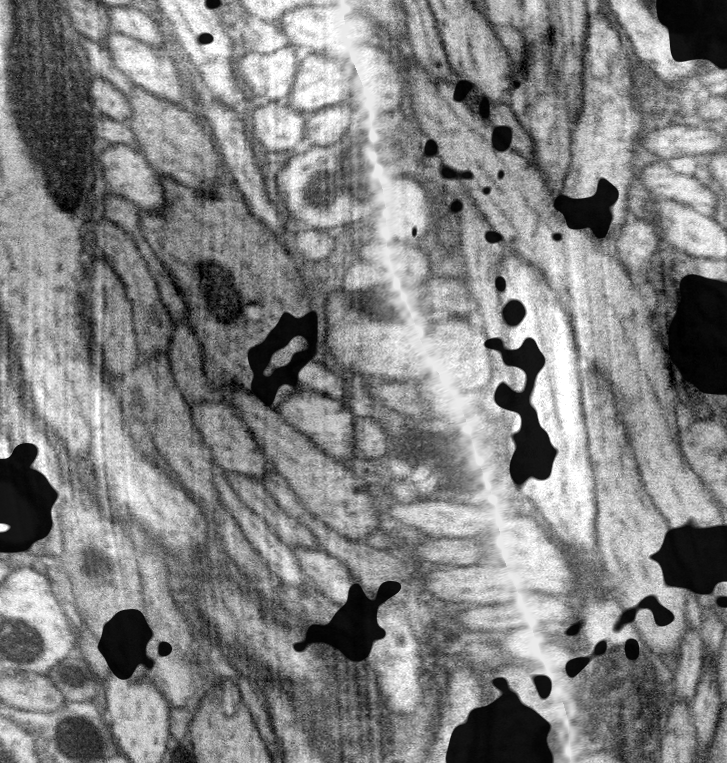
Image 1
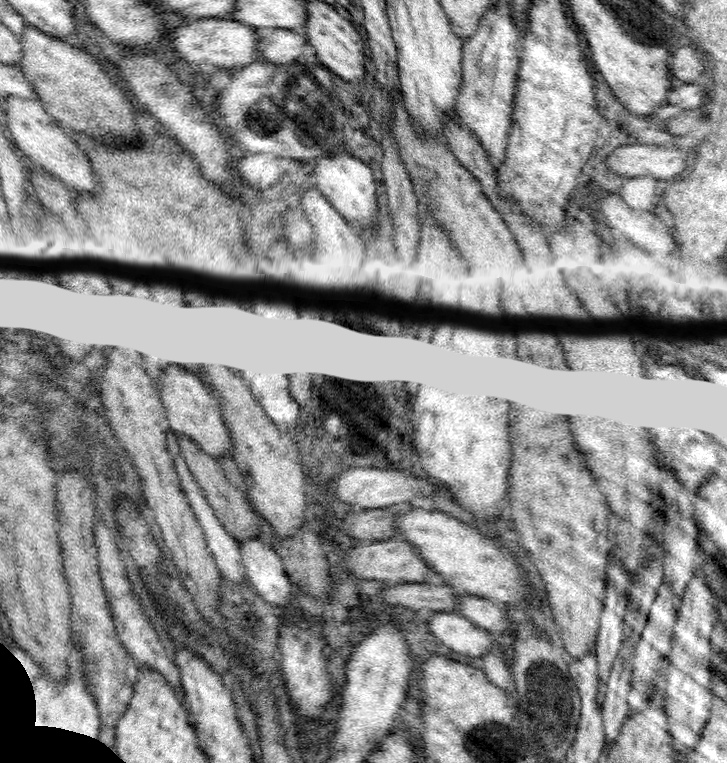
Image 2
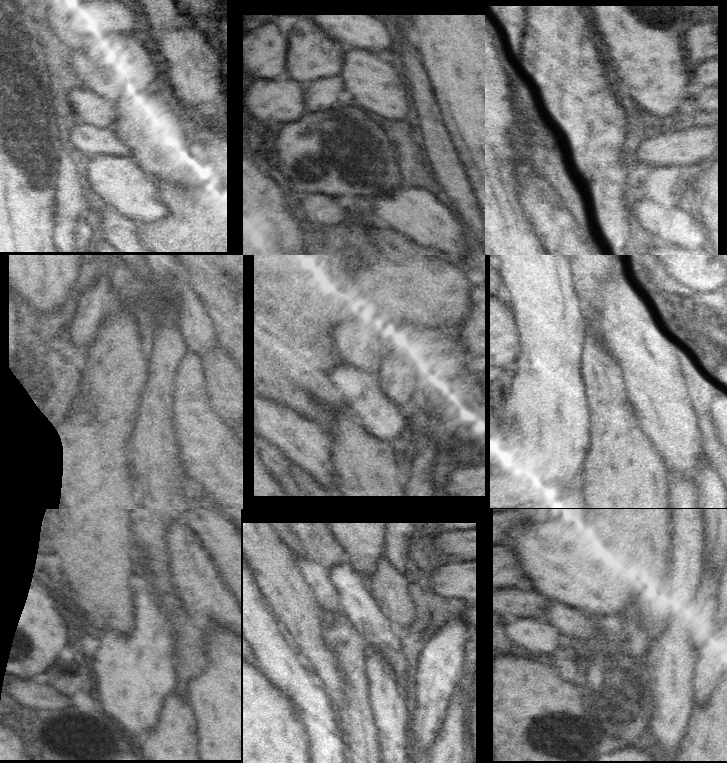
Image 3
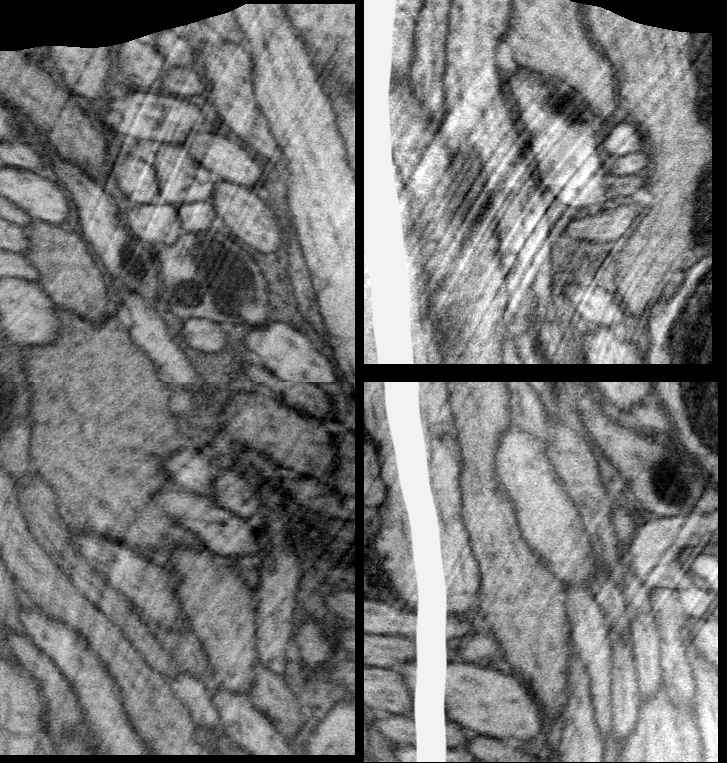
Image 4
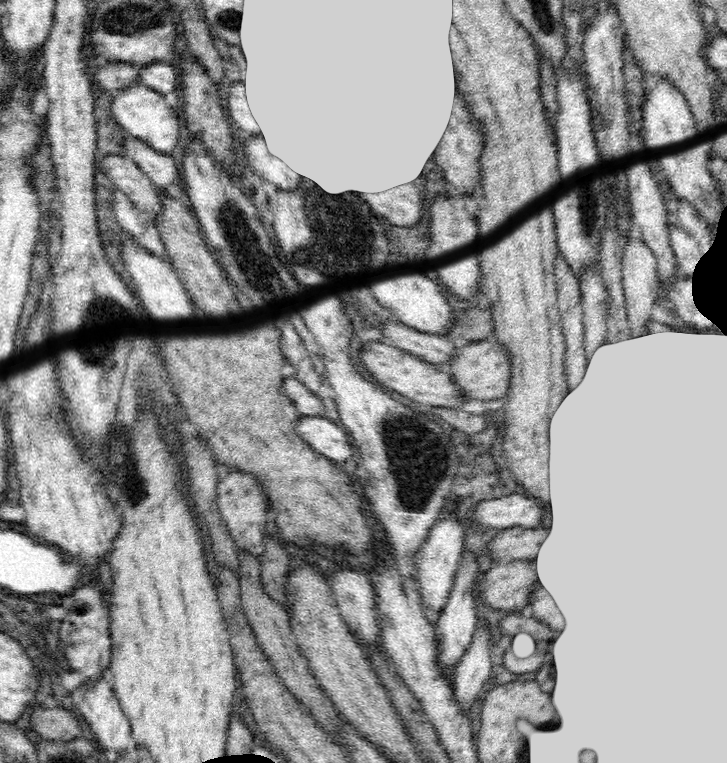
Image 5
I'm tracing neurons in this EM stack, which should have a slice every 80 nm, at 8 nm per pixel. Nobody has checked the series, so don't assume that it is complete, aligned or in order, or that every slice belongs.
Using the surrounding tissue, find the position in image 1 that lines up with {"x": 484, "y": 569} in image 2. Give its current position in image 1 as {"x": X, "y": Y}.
{"x": 565, "y": 573}

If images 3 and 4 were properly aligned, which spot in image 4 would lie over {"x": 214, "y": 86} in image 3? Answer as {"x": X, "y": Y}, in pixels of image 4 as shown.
{"x": 110, "y": 223}

